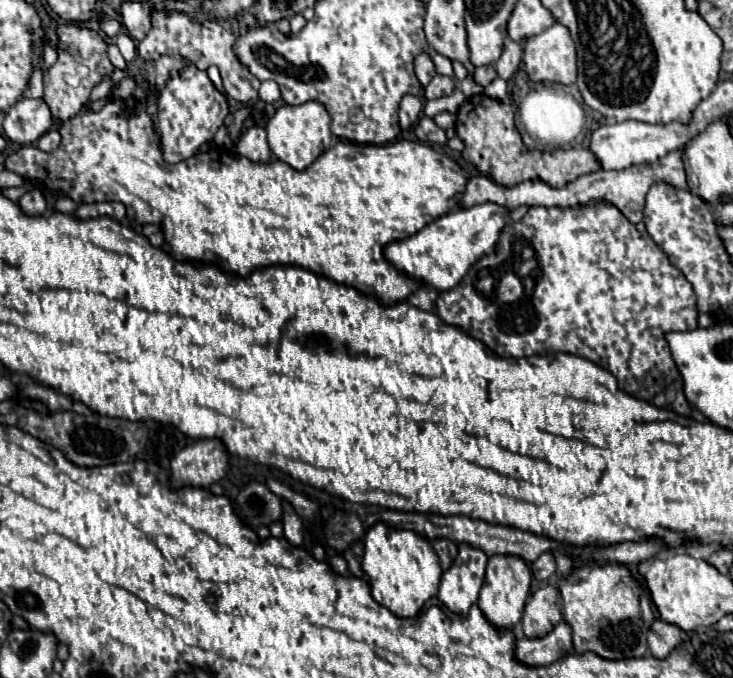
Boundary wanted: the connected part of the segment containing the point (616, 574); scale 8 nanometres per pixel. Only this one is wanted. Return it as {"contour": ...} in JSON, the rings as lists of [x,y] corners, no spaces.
{"contour":[[[621,564],[575,568],[569,578],[557,580],[563,620],[573,628],[573,646],[579,654],[595,652],[601,658],[641,658],[649,654],[647,632],[655,620],[649,592]]]}

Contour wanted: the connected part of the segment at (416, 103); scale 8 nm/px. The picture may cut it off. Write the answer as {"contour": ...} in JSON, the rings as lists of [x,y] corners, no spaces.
{"contour":[[[411,94],[403,96],[403,100],[401,100],[401,104],[399,104],[399,122],[401,122],[401,128],[403,128],[403,130],[411,128],[411,126],[419,120],[421,108],[423,108],[421,98],[411,96]]]}

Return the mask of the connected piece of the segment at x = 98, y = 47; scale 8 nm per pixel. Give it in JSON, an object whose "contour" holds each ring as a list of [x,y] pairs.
{"contour":[[[59,24],[57,26],[57,62],[43,72],[43,86],[45,86],[45,102],[49,104],[51,112],[59,120],[69,120],[83,108],[83,102],[89,100],[91,88],[101,80],[103,74],[113,74],[115,66],[107,58],[107,42],[99,36],[93,28],[83,28],[77,24]]]}

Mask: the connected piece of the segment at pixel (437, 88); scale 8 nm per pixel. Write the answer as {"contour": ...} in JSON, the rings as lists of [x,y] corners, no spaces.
{"contour":[[[433,76],[431,82],[423,88],[425,100],[449,96],[453,90],[455,90],[455,80],[453,78],[447,78],[447,76]]]}

